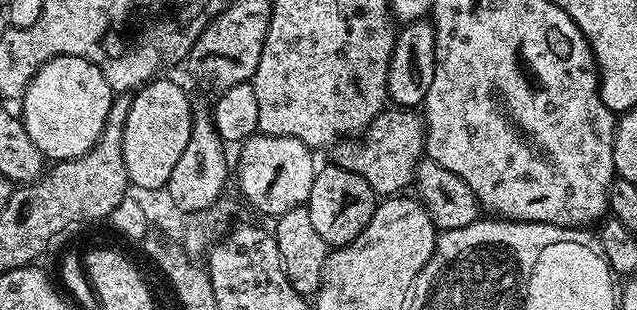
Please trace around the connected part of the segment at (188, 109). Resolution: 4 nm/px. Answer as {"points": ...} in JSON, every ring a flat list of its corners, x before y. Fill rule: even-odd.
{"points":[[163,78,152,79,131,95,123,134,125,169,130,186,155,190,166,188,169,173,173,173,177,161,181,161,181,153,185,153,185,145,189,145,193,114,191,99,181,84]]}

